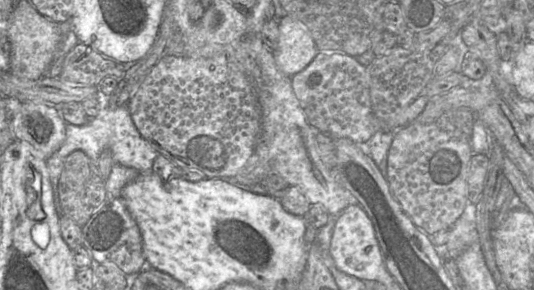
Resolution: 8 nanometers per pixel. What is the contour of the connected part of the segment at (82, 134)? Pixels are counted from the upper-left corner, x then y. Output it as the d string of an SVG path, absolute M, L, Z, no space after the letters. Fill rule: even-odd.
M100 98L100 110L94 118L89 119L83 125L66 123L65 131L65 140L59 149L46 159L55 210L59 215L61 206L58 182L65 158L73 151L83 151L94 163L97 163L100 154L108 149L111 151L115 164L134 168L140 173L151 172L153 162L159 155L135 127L127 105L110 107L107 105L107 98Z

